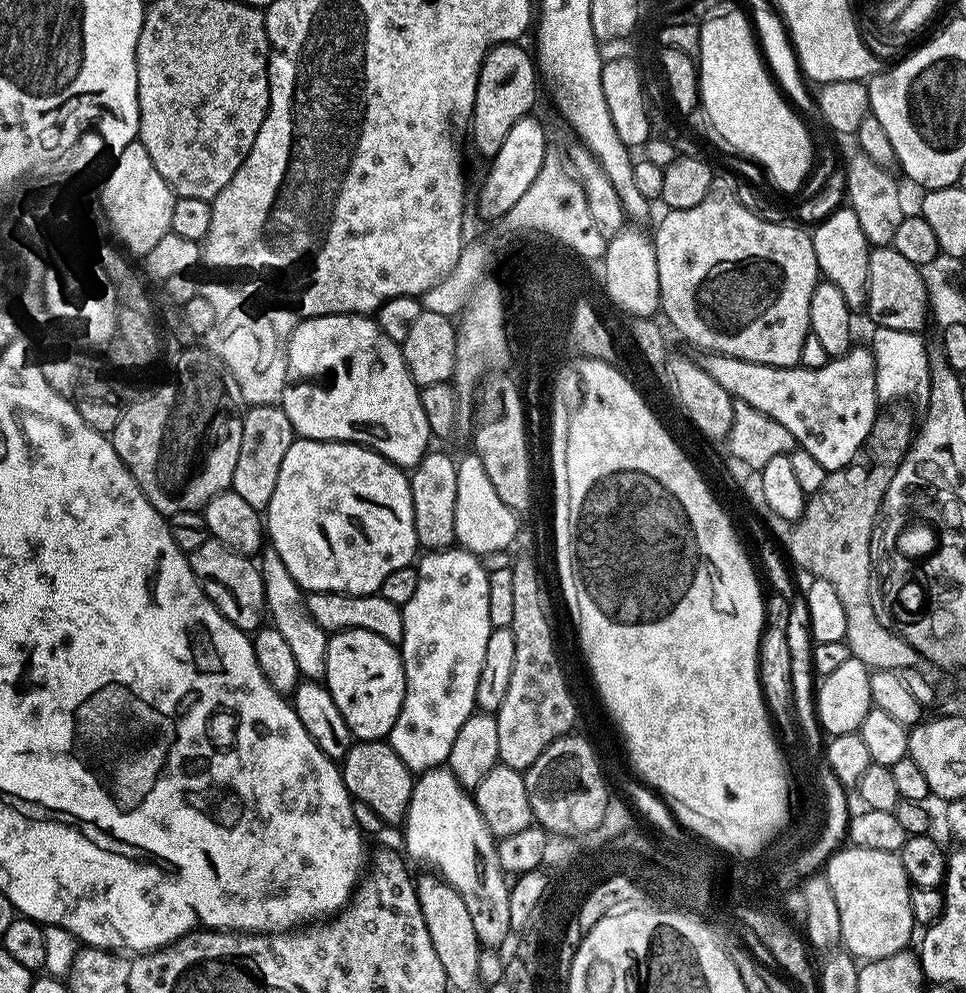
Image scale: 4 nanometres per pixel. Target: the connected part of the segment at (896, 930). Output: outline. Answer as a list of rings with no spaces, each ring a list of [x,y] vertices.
[[[844,846],[829,858],[826,867],[826,879],[833,892],[834,902],[838,906],[843,947],[857,961],[867,962],[890,958],[909,947],[908,939],[912,936],[912,928],[914,929],[912,907],[910,906],[912,888],[897,853]]]

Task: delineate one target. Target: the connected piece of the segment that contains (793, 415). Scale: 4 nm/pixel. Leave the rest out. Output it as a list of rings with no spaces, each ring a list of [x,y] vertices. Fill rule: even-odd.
[[[853,347],[845,356],[829,359],[826,366],[821,368],[806,368],[797,366],[795,368],[779,368],[778,366],[766,366],[758,362],[746,362],[733,356],[721,356],[719,354],[704,354],[699,357],[700,367],[732,395],[733,401],[741,400],[754,410],[774,418],[781,426],[786,426],[790,434],[794,434],[797,445],[805,448],[822,466],[829,470],[844,468],[855,457],[856,452],[866,442],[874,422],[878,405],[876,405],[876,356],[868,353],[866,349]]]

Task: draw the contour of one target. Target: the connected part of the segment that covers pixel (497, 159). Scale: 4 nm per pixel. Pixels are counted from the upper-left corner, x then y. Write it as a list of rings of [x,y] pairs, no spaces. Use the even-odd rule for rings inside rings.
[[[529,114],[514,122],[510,134],[506,134],[506,142],[502,142],[502,150],[498,150],[496,156],[491,157],[488,168],[488,177],[480,188],[480,197],[476,200],[476,208],[484,222],[502,219],[507,211],[514,206],[514,202],[530,189],[538,172],[542,169],[543,155],[550,143],[550,137],[544,133],[544,128],[535,120],[535,115]],[[523,128],[528,128],[524,136],[520,136]]]

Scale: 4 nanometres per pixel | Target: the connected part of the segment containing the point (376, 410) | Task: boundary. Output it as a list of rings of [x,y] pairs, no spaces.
[[[364,314],[351,316],[310,316],[301,319],[296,329],[292,331],[292,338],[288,343],[288,384],[284,387],[282,407],[290,418],[293,429],[306,440],[338,440],[346,444],[360,444],[364,448],[372,448],[380,456],[386,457],[391,464],[397,464],[399,468],[411,470],[420,463],[420,459],[430,450],[428,439],[433,439],[434,433],[430,422],[426,422],[426,410],[422,410],[420,401],[420,388],[412,381],[408,367],[404,361],[401,345],[392,340],[380,329],[375,319]]]

